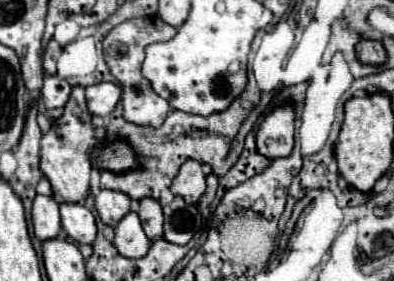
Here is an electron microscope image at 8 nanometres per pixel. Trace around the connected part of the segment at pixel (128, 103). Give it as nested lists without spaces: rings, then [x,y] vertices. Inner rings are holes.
[[[158,16],[154,18],[132,18],[126,20],[122,24],[118,24],[106,38],[104,38],[104,58],[106,64],[110,68],[110,72],[116,76],[118,84],[122,86],[122,106],[124,106],[124,118],[140,124],[140,126],[152,126],[158,128],[168,112],[170,112],[170,104],[160,98],[148,84],[148,80],[142,76],[140,68],[144,62],[144,48],[148,44],[156,44],[156,42],[166,42],[172,40],[172,36],[176,36],[176,28],[172,28],[170,24],[164,24]]]

